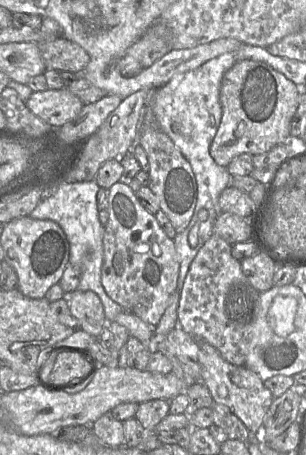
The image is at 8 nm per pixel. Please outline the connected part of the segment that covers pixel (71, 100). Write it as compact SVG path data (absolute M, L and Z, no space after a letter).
M68 88L33 92L26 102L28 109L41 120L57 129L74 119L83 108L82 101Z

